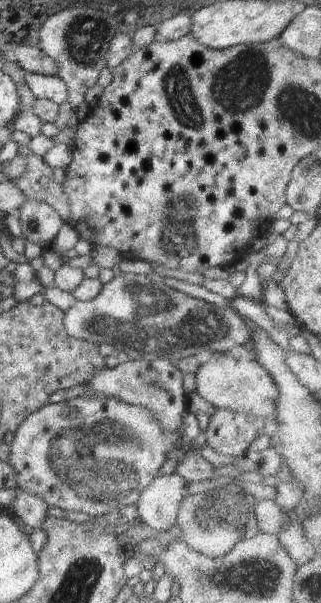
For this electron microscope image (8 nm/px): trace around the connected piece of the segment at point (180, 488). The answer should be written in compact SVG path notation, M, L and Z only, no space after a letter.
M173 473L159 476L141 492L136 503L140 519L160 535L176 523L187 483Z

